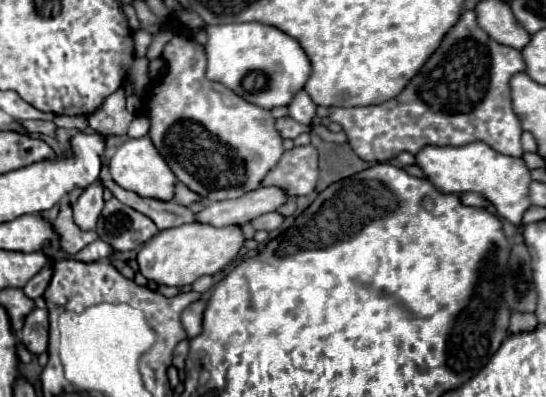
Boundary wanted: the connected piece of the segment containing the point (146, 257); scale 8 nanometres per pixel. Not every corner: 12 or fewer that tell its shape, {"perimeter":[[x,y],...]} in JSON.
{"perimeter":[[183,224],[137,254],[157,284],[187,286],[241,250],[237,226]]}

